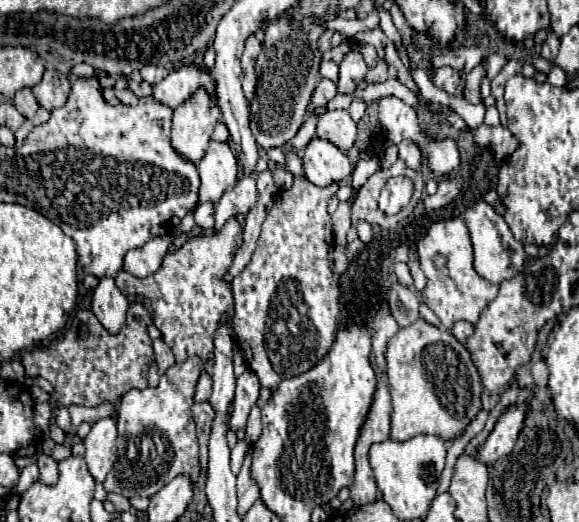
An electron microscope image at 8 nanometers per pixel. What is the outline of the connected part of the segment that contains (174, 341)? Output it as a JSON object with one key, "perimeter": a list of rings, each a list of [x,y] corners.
{"perimeter":[[[229,218],[221,230],[213,230],[205,236],[193,236],[179,250],[167,254],[153,276],[135,280],[121,272],[115,278],[121,292],[127,294],[127,288],[135,282],[135,294],[141,292],[151,300],[153,324],[161,330],[163,342],[173,350],[177,362],[185,362],[185,358],[197,354],[203,362],[213,364],[213,334],[217,330],[217,322],[221,322],[221,312],[203,312],[203,300],[221,300],[229,296],[231,288],[223,278],[225,270],[233,264],[233,254],[243,243],[241,230],[239,220]]]}

